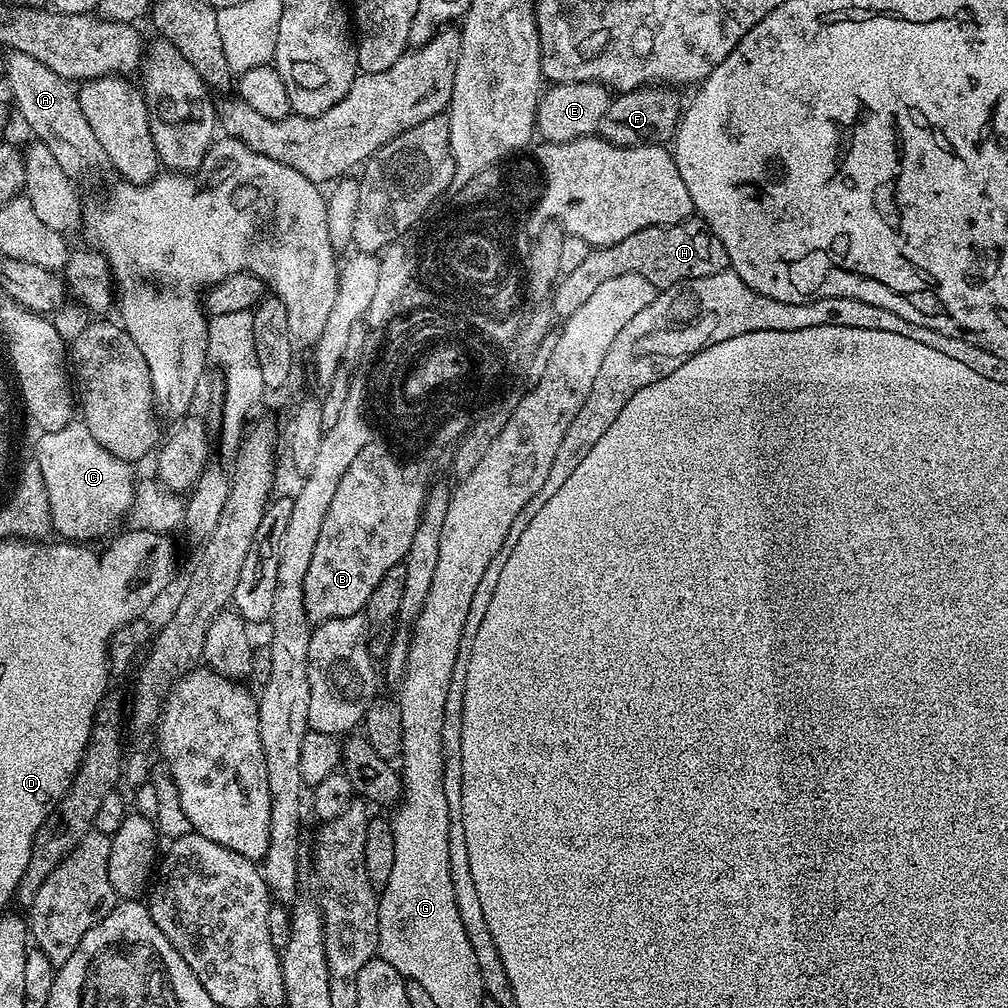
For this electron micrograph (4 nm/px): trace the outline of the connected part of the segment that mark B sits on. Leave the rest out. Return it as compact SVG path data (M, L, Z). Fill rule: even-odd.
M368 448L353 464L351 472L342 474L342 482L338 482L330 510L326 510L326 518L322 521L310 570L306 570L304 605L309 621L321 624L334 618L359 616L367 609L370 594L374 594L374 586L382 582L386 570L394 570L394 566L403 564L407 557L420 520L424 496L429 490L429 480L430 476L420 468L400 468L381 448Z

